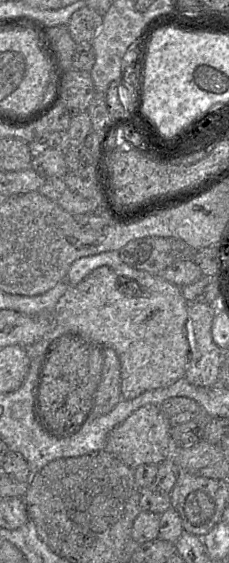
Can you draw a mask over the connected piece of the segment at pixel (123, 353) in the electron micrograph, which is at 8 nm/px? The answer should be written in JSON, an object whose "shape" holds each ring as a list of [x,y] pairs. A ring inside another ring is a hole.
{"shape":[[[100,266],[77,285],[69,286],[60,298],[55,310],[53,342],[66,334],[77,334],[105,349],[112,347],[121,362],[122,399],[133,399],[147,390],[166,387],[185,376],[189,361],[187,319],[187,300],[181,287],[153,274],[148,274],[139,283],[135,279],[118,276],[109,266]]]}

